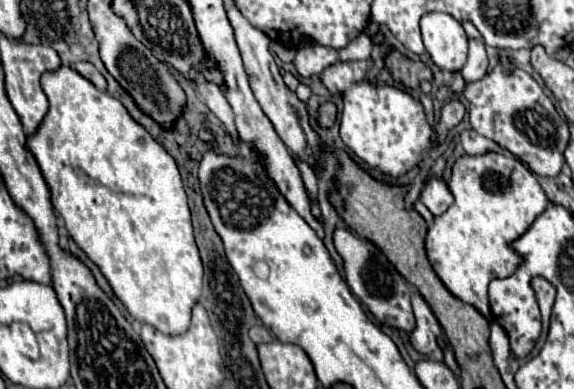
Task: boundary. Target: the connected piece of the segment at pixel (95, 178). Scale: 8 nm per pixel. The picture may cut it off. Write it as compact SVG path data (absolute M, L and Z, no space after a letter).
M61 65L55 71L47 71L41 75L41 85L43 91L49 99L49 113L45 115L41 127L37 129L35 135L27 137L27 149L35 155L41 173L51 189L51 201L55 211L63 217L65 227L69 231L69 235L73 237L73 241L87 253L87 257L103 271L103 275L109 279L115 295L121 299L121 303L127 307L127 311L141 323L149 323L155 329L159 329L161 333L183 333L189 327L191 321L191 309L195 305L195 301L201 295L201 281L203 281L203 263L199 257L199 249L195 245L195 237L193 237L193 225L191 225L191 213L187 207L187 195L185 195L185 187L177 169L175 159L149 135L149 131L137 123L129 111L123 107L123 103L103 91L99 91L91 81L87 81L83 75L79 75L73 67L69 65Z

